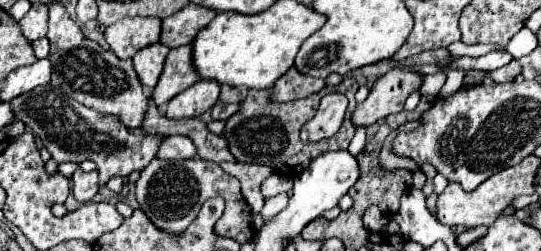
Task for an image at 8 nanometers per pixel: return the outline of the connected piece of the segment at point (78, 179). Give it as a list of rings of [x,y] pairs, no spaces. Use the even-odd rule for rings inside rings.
[[[76,170],[72,174],[72,194],[78,202],[90,202],[98,192],[98,174]]]

